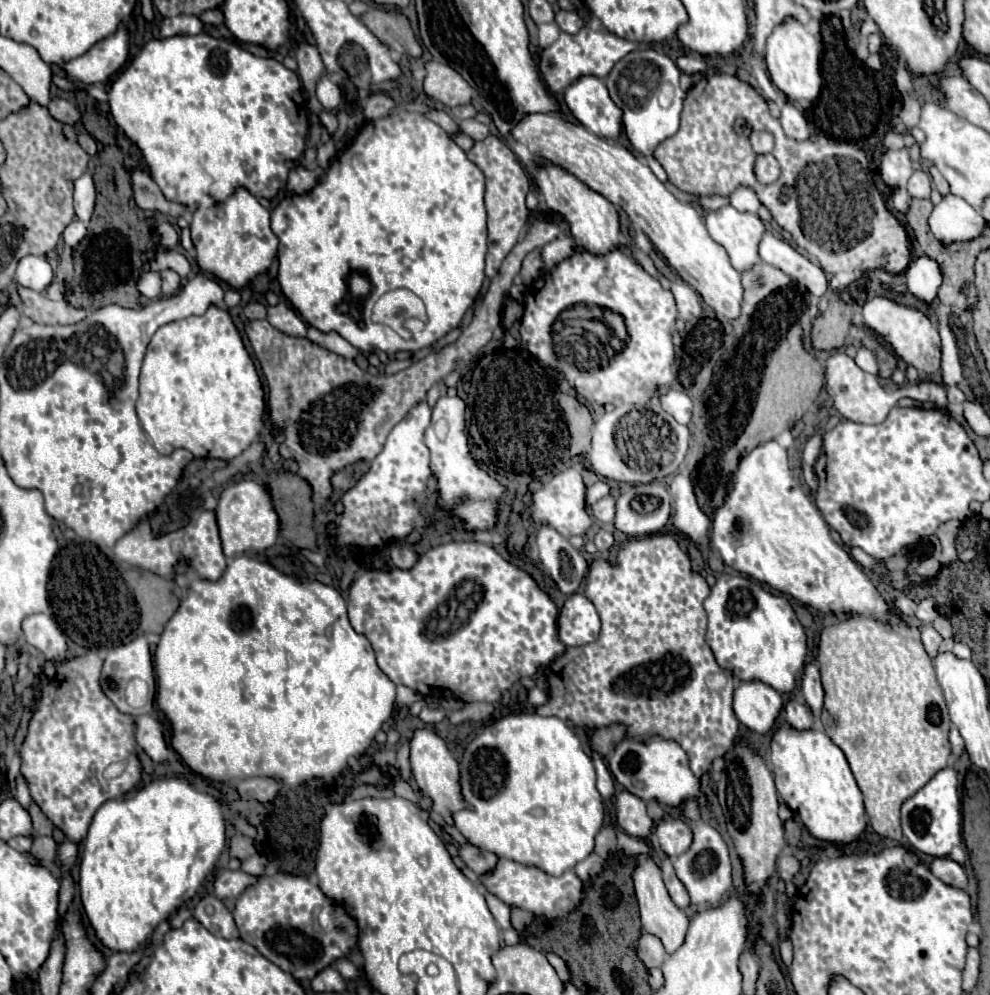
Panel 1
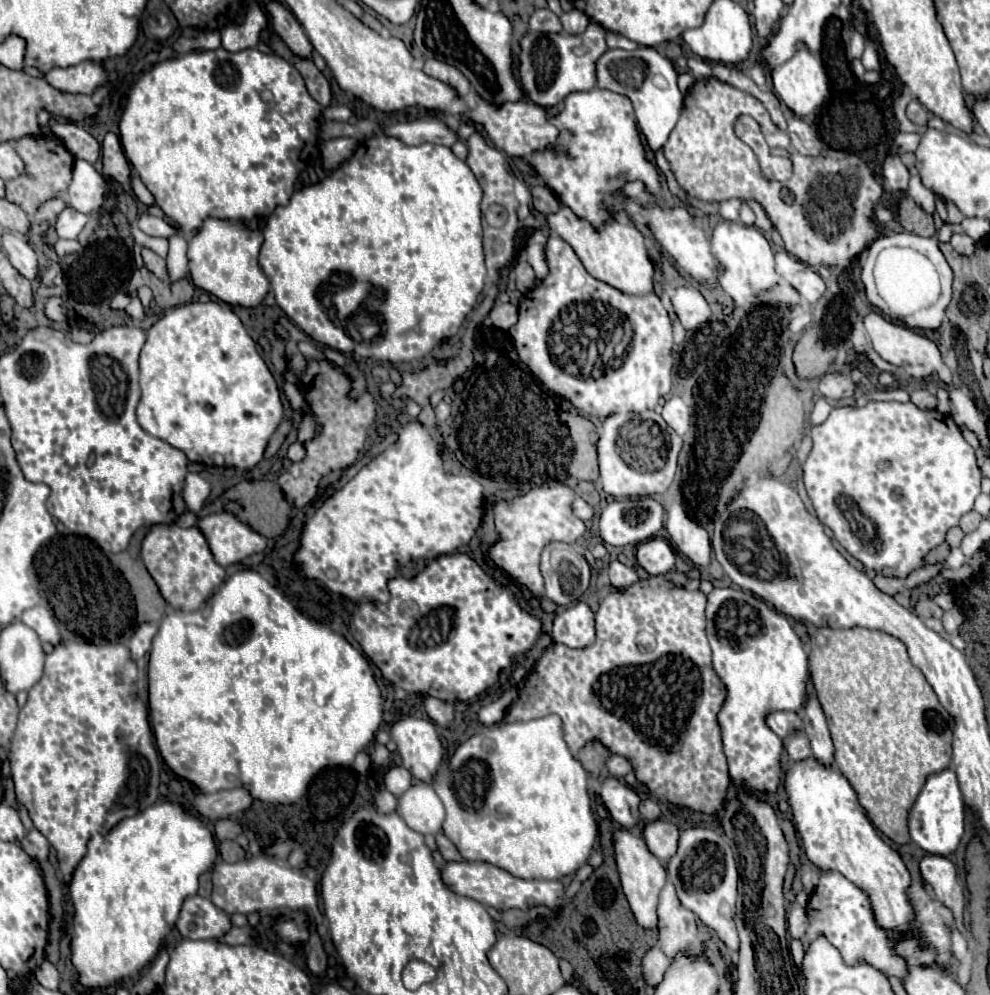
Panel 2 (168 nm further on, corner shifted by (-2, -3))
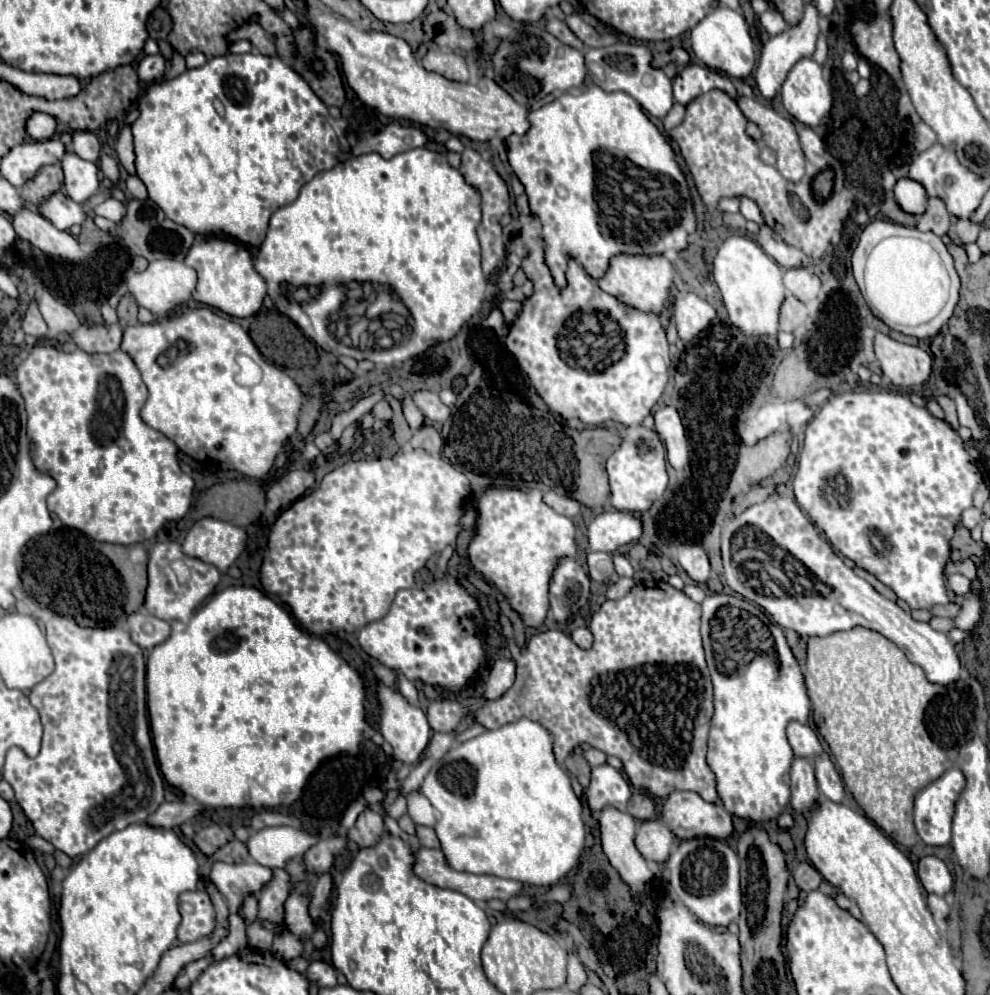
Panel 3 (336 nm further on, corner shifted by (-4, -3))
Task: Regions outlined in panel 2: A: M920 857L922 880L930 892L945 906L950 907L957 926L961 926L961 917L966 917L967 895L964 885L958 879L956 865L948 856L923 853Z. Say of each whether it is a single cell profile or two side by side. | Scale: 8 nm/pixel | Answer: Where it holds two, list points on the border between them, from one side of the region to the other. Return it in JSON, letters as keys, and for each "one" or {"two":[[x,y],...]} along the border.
{"A":"one"}

